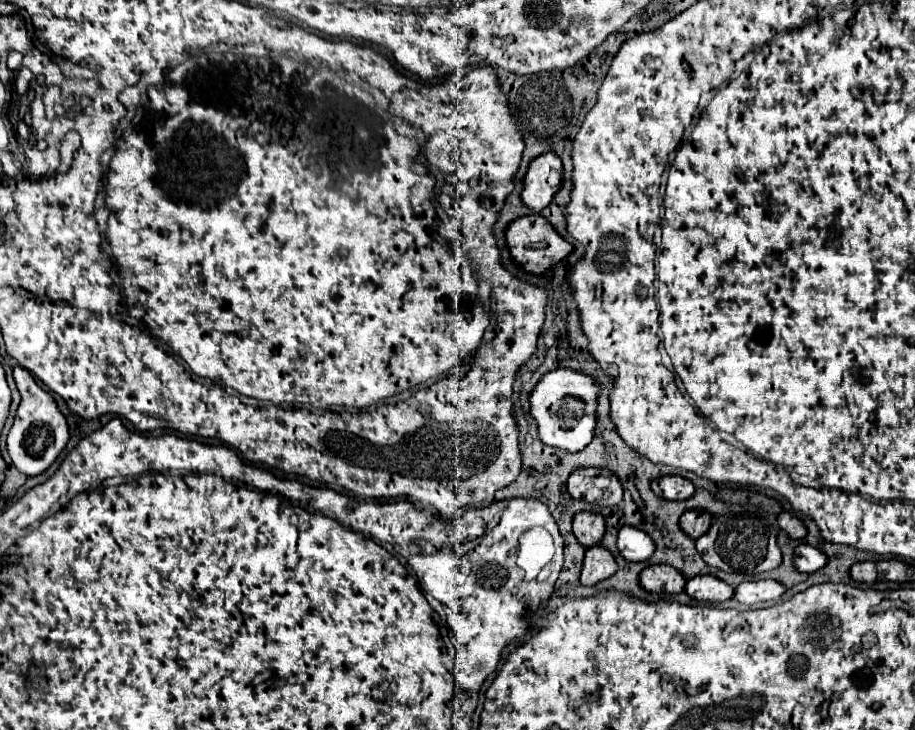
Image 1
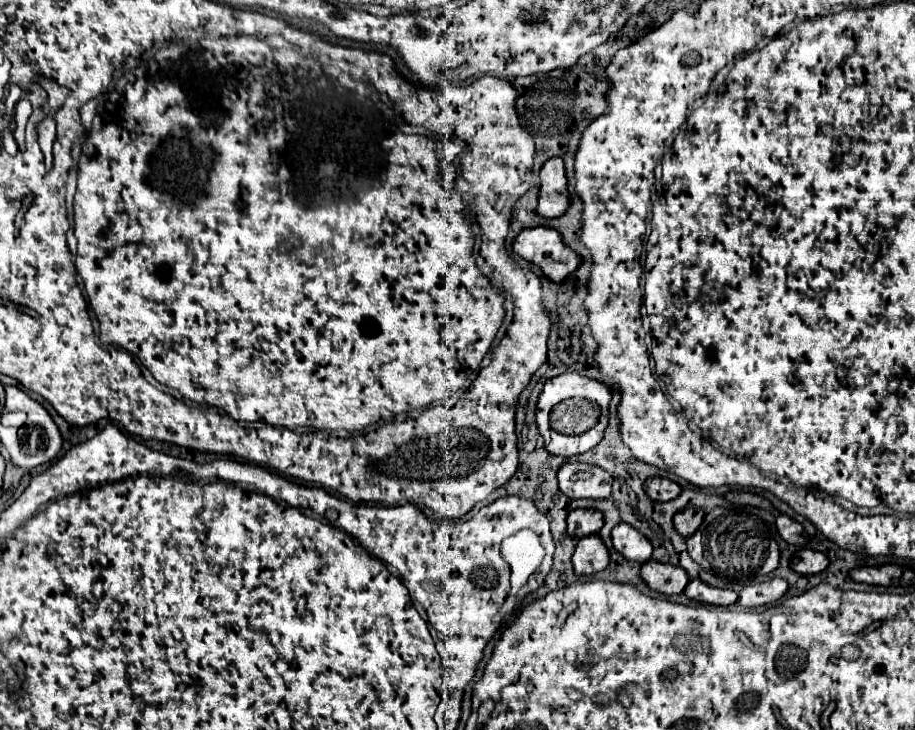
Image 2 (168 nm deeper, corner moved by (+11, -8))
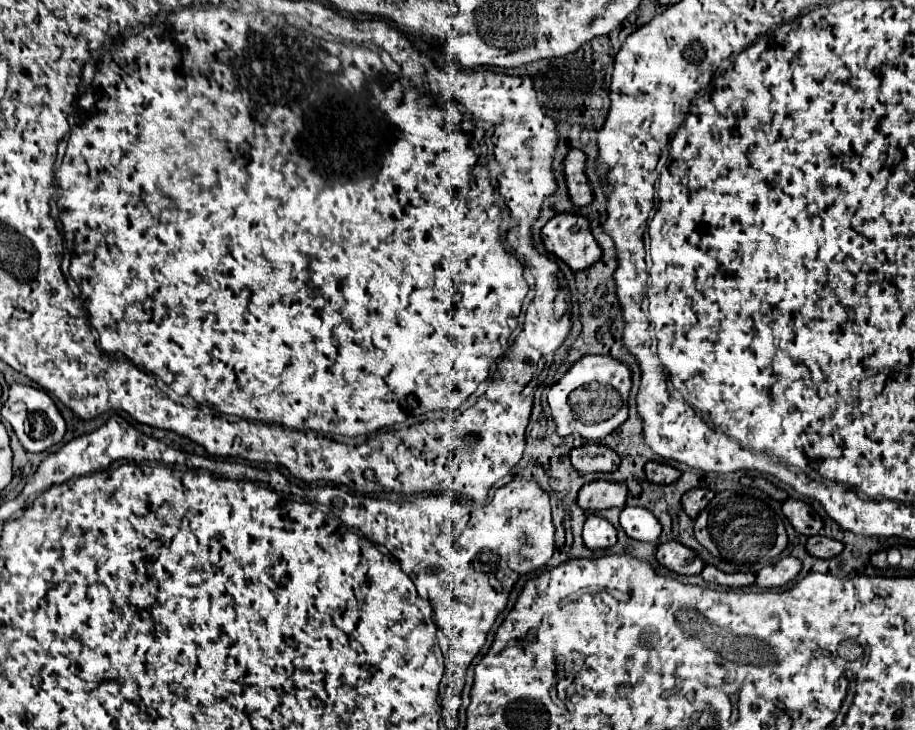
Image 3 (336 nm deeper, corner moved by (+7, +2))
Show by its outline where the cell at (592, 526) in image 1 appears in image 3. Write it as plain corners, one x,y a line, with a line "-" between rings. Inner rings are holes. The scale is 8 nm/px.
591,481
579,491
579,507
583,509
609,509
623,507
627,499
627,485
609,481

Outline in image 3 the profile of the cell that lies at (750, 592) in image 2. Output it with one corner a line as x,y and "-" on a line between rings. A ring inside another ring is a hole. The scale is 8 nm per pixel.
791,557
791,559
779,559
773,565
763,567
757,573
757,585
759,587
781,587
785,583
789,583
791,579
797,577
797,573
801,571
801,561

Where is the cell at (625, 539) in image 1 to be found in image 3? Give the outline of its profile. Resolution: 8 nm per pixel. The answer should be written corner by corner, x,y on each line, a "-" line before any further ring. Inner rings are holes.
625,507
621,511
623,531
637,541
657,541
661,535
661,525
657,517
643,507

